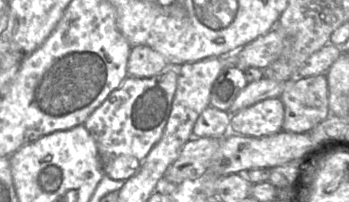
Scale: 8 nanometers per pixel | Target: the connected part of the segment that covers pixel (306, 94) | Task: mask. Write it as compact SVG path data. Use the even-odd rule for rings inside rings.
M325 74L286 81L279 98L284 105L282 130L286 132L308 132L330 115Z

